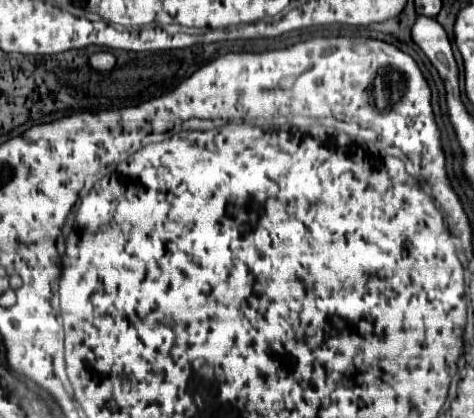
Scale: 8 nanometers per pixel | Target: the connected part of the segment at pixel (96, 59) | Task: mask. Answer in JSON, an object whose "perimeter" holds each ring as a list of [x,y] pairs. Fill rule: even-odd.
{"perimeter":[[[96,52],[96,54],[92,54],[92,58],[88,60],[88,64],[90,64],[92,70],[106,72],[106,70],[112,70],[114,68],[116,58],[110,52]]]}

